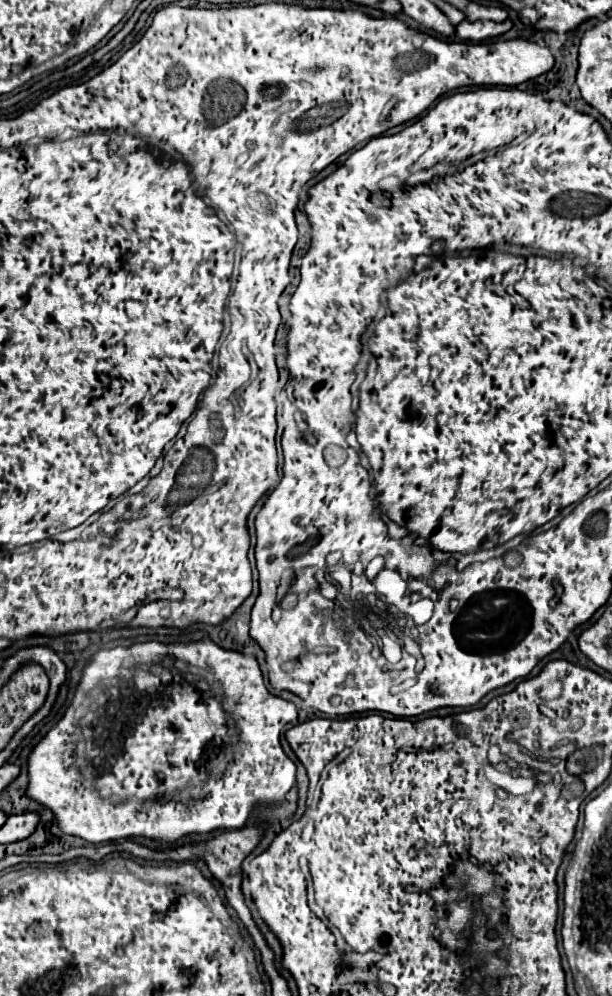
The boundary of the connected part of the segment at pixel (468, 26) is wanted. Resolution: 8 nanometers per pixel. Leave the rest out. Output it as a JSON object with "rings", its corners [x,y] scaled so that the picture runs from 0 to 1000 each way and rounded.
{"rings":[[[827,19],[820,23],[810,21],[755,21],[745,27],[745,37],[752,41],[791,41],[791,39],[804,39],[814,37],[820,33],[827,33],[837,27],[837,21]]]}

